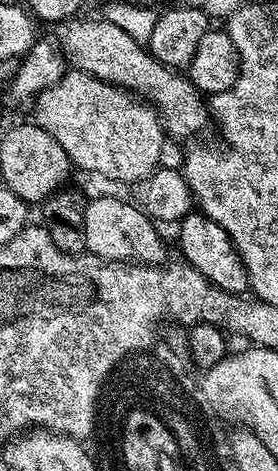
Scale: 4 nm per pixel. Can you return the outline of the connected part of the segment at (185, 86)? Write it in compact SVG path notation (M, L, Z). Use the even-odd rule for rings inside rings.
M68 19L54 26L63 60L72 70L88 73L150 103L157 110L168 138L191 137L209 125L209 105L190 76L180 75L158 61L140 42L133 40L121 27L105 19L79 21Z

